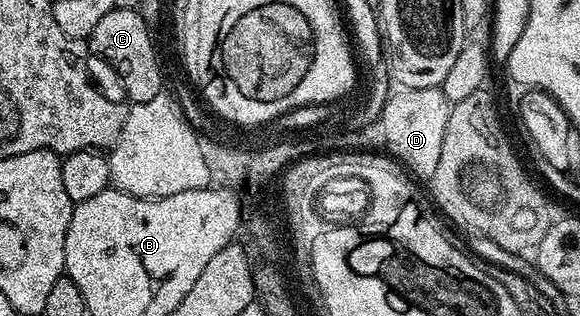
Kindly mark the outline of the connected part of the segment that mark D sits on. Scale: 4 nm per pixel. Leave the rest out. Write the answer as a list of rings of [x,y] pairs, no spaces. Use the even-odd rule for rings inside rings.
[[[431,86],[430,88],[410,88],[409,90],[403,88],[396,88],[391,91],[388,99],[385,102],[385,108],[379,116],[378,122],[382,127],[382,134],[384,130],[384,138],[388,141],[388,146],[390,149],[391,157],[396,159],[405,170],[407,170],[412,176],[415,176],[417,179],[430,180],[434,176],[434,168],[438,168],[438,156],[442,156],[442,136],[446,136],[446,120],[448,119],[448,112],[450,109],[450,103],[447,96],[444,95],[443,89],[439,86]]]

